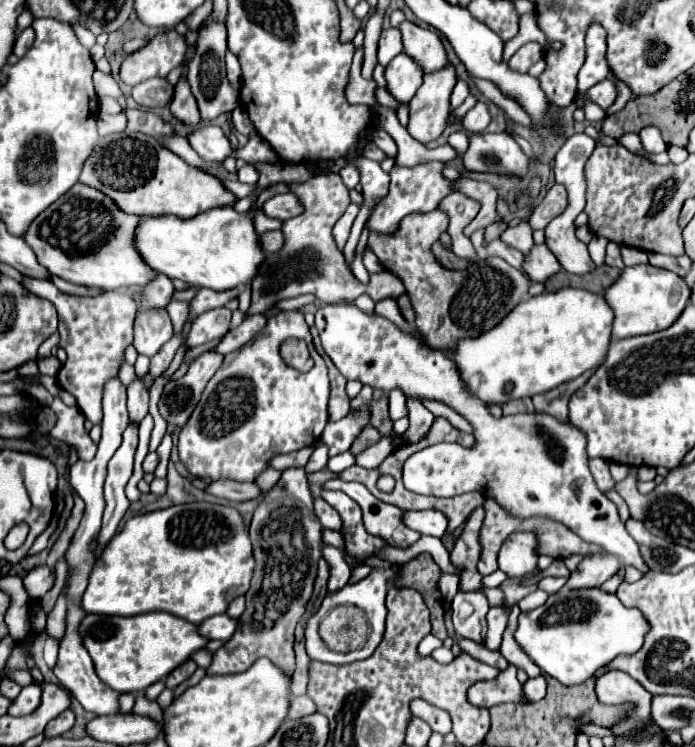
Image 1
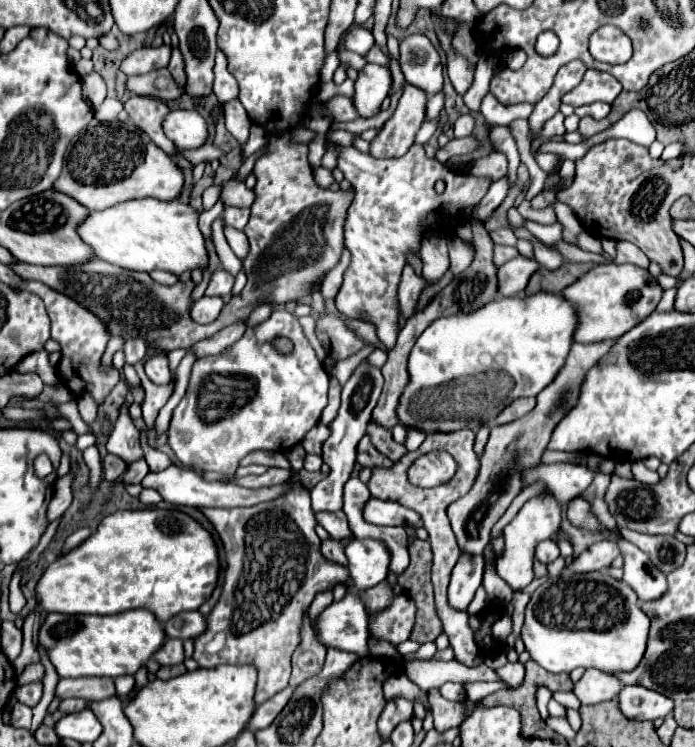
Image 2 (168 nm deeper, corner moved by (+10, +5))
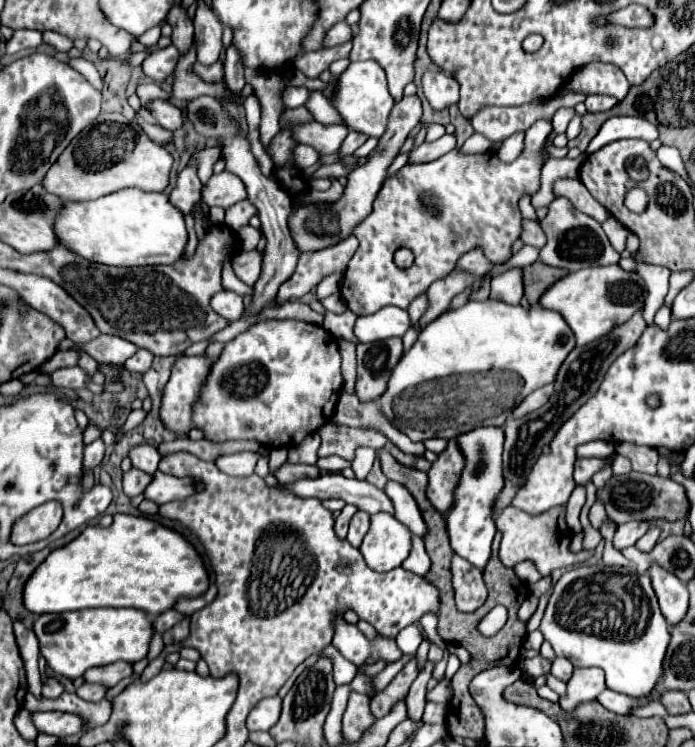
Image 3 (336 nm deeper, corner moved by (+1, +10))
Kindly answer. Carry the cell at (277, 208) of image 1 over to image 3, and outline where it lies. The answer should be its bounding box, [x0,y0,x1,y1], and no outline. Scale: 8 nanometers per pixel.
[201,172,247,210]

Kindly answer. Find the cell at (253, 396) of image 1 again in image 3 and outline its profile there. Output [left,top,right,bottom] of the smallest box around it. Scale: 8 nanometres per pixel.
[195,320,341,448]

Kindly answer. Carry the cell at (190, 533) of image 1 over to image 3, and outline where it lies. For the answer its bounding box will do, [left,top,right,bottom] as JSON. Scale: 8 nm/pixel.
[23,514,209,620]

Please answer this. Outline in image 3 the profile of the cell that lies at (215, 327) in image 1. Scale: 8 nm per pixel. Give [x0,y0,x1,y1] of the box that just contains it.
[211,292,245,322]

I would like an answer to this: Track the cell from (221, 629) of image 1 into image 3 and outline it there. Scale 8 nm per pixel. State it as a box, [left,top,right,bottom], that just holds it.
[153,610,183,634]

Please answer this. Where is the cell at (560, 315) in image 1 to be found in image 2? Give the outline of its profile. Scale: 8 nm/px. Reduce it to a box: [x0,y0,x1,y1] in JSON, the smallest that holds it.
[398,291,580,433]

